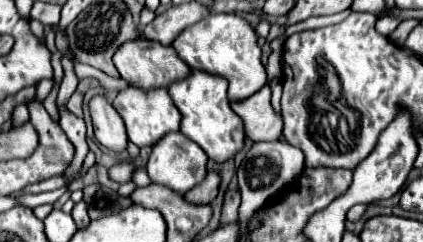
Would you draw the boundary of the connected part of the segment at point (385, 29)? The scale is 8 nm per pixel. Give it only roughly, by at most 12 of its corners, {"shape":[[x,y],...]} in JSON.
{"shape":[[396,17],[378,19],[376,29],[390,35],[402,19]]}

